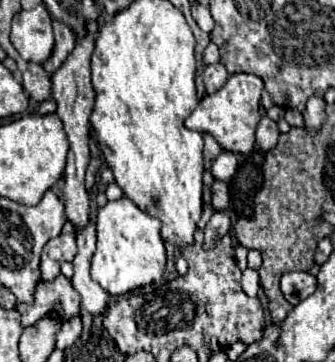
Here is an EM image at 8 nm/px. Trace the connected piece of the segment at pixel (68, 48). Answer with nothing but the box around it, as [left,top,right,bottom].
[42,24,76,76]

